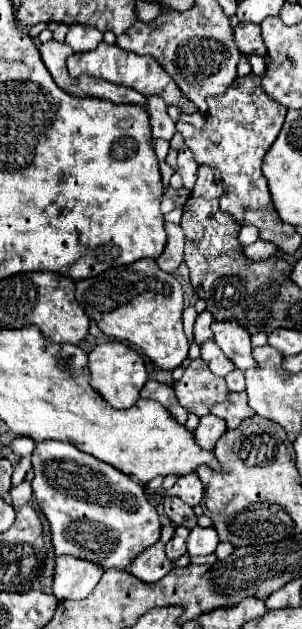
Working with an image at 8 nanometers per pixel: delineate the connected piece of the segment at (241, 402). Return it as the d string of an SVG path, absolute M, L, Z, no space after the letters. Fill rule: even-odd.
M231 393L223 403L215 405L211 409L211 413L217 415L217 417L221 417L221 419L225 419L229 429L237 427L239 421L245 421L247 417L255 415L253 409L249 409L249 405L247 405L245 393Z

